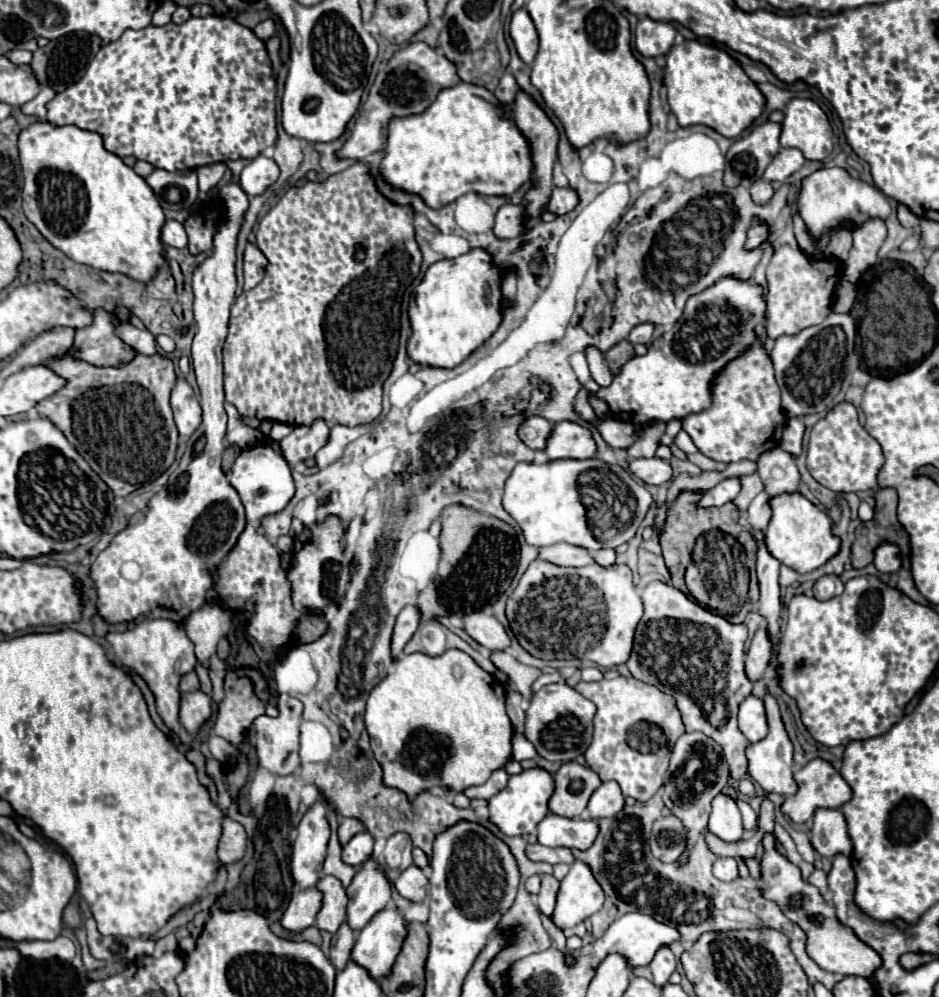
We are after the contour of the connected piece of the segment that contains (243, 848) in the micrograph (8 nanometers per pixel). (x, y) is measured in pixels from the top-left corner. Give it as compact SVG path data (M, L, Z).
M225 817L223 819L223 835L219 839L219 859L223 865L237 863L247 853L247 833L241 823Z

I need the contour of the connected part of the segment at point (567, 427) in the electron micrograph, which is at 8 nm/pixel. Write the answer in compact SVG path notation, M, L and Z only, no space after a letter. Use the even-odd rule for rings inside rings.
M561 421L553 425L553 431L543 451L547 455L547 461L589 459L589 457L595 457L597 447L589 429L571 421Z

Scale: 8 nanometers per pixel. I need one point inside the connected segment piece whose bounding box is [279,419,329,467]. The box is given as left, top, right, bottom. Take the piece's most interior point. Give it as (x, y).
(304, 442)

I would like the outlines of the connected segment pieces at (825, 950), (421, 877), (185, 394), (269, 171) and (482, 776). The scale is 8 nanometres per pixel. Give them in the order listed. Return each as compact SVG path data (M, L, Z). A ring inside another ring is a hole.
M765 833L763 835L765 855L761 859L763 895L779 903L781 911L807 933L807 953L821 969L831 971L831 973L857 975L857 977L869 979L873 971L881 967L881 955L877 955L877 951L873 951L867 943L857 939L855 931L837 919L835 907L825 903L825 899L821 897L815 885L811 885L809 881L803 881L799 869L793 863L789 863L781 853L777 853L773 849L773 843L775 843L773 833Z
M411 865L409 869L405 869L401 873L401 877L395 883L395 889L399 891L401 897L405 897L413 903L425 903L427 891L429 891L429 879L417 865Z
M179 379L171 391L171 409L181 439L189 437L201 423L201 407L195 399L191 385L185 379Z
M259 155L241 171L239 185L247 195L263 195L269 185L273 185L279 177L277 163L271 157Z
M449 649L439 657L411 653L395 661L391 673L373 687L367 699L365 727L371 737L373 755L383 767L383 783L407 793L409 799L433 785L445 785L453 791L481 785L495 769L505 767L511 759L513 729L505 713L505 689L493 675L485 673L459 649ZM435 739L439 741L439 747L447 751L447 755L441 755L441 765L435 765ZM465 747L471 747L471 751L465 753Z

